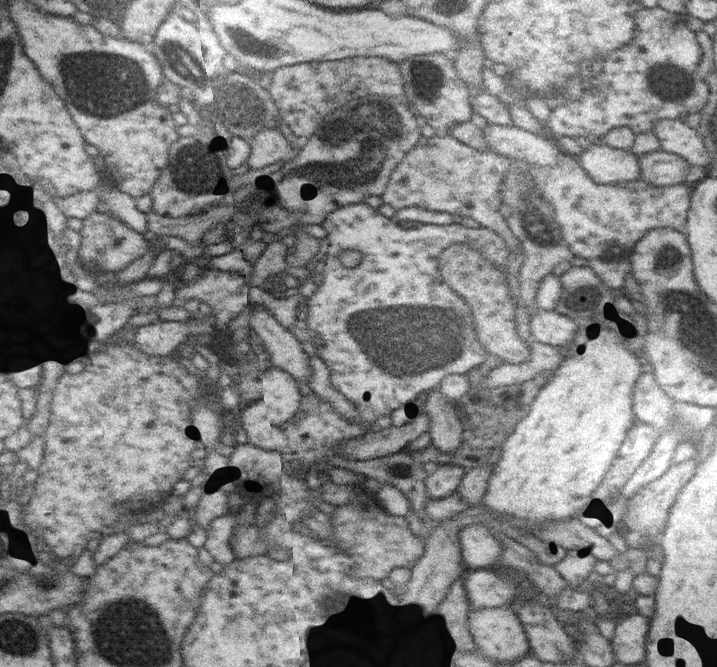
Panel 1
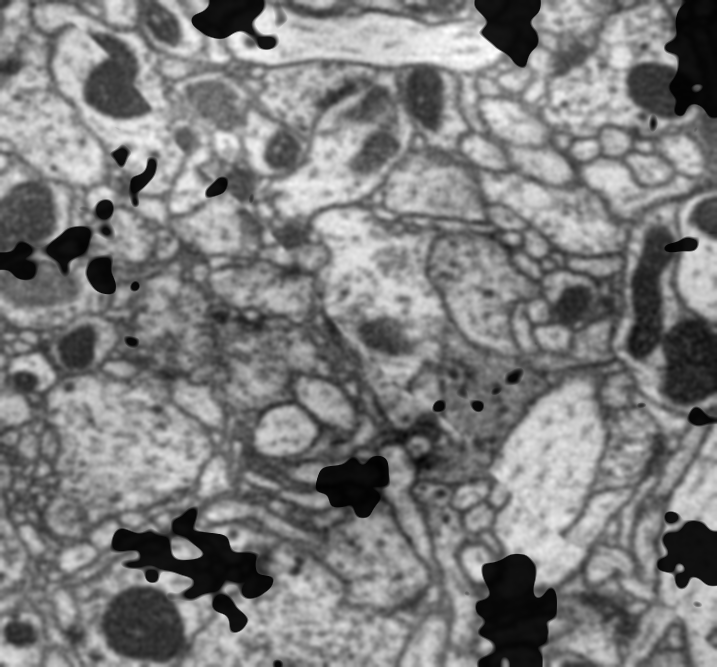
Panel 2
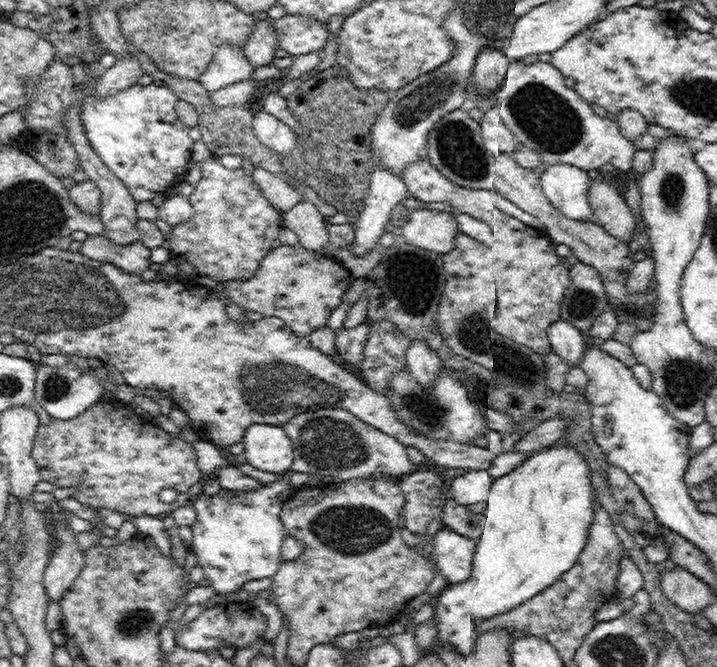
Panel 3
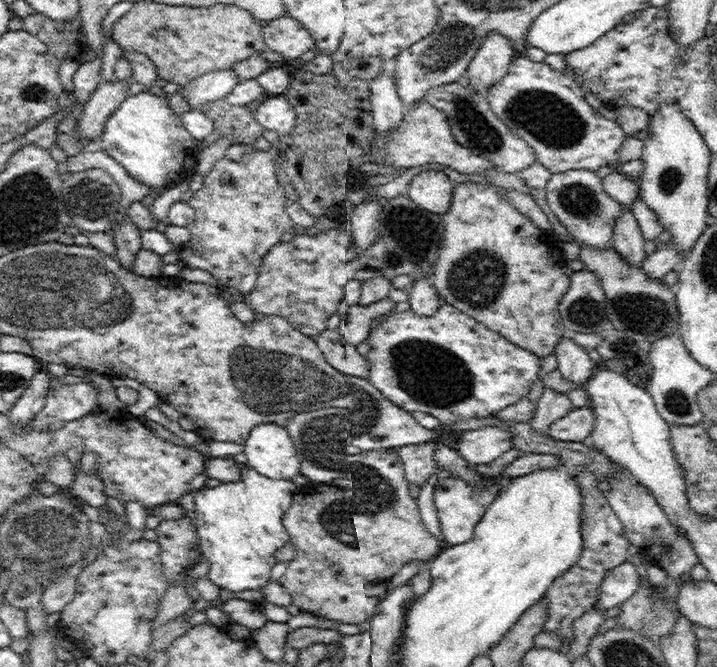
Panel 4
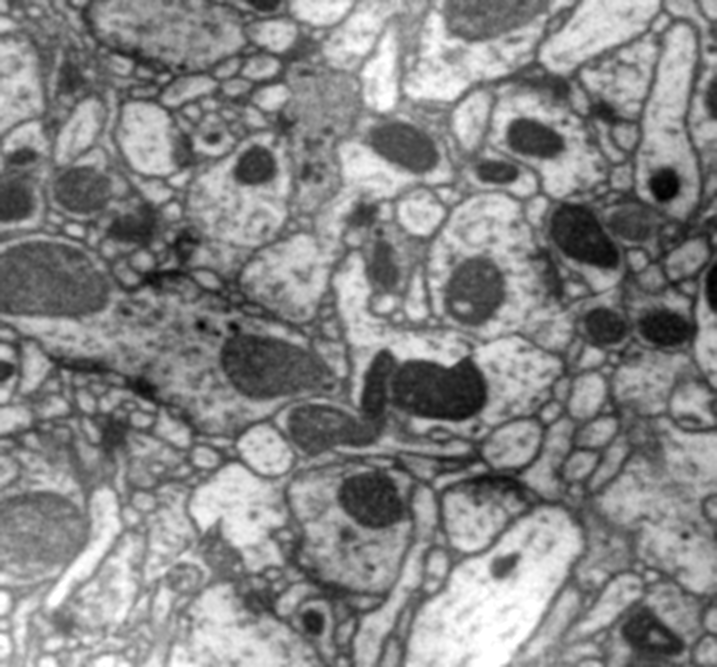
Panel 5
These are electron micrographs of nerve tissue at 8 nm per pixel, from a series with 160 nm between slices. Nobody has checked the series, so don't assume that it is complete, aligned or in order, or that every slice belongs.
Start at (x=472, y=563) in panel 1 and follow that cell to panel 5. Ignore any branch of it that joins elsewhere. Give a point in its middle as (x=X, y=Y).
(x=474, y=514)

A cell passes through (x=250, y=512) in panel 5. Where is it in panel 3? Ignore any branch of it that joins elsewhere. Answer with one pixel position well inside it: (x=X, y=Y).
(x=238, y=536)

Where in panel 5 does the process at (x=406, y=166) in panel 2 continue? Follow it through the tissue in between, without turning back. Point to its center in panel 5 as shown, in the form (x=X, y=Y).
(x=419, y=212)

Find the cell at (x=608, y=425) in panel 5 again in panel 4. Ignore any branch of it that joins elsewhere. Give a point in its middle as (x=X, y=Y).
(x=577, y=427)

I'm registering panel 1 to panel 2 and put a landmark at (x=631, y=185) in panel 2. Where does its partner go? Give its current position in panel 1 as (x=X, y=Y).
(x=642, y=184)

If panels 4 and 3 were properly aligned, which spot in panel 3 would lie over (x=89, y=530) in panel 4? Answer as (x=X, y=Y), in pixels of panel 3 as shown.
(x=86, y=533)

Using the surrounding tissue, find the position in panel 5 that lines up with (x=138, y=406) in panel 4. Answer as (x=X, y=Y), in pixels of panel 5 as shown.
(x=127, y=396)

